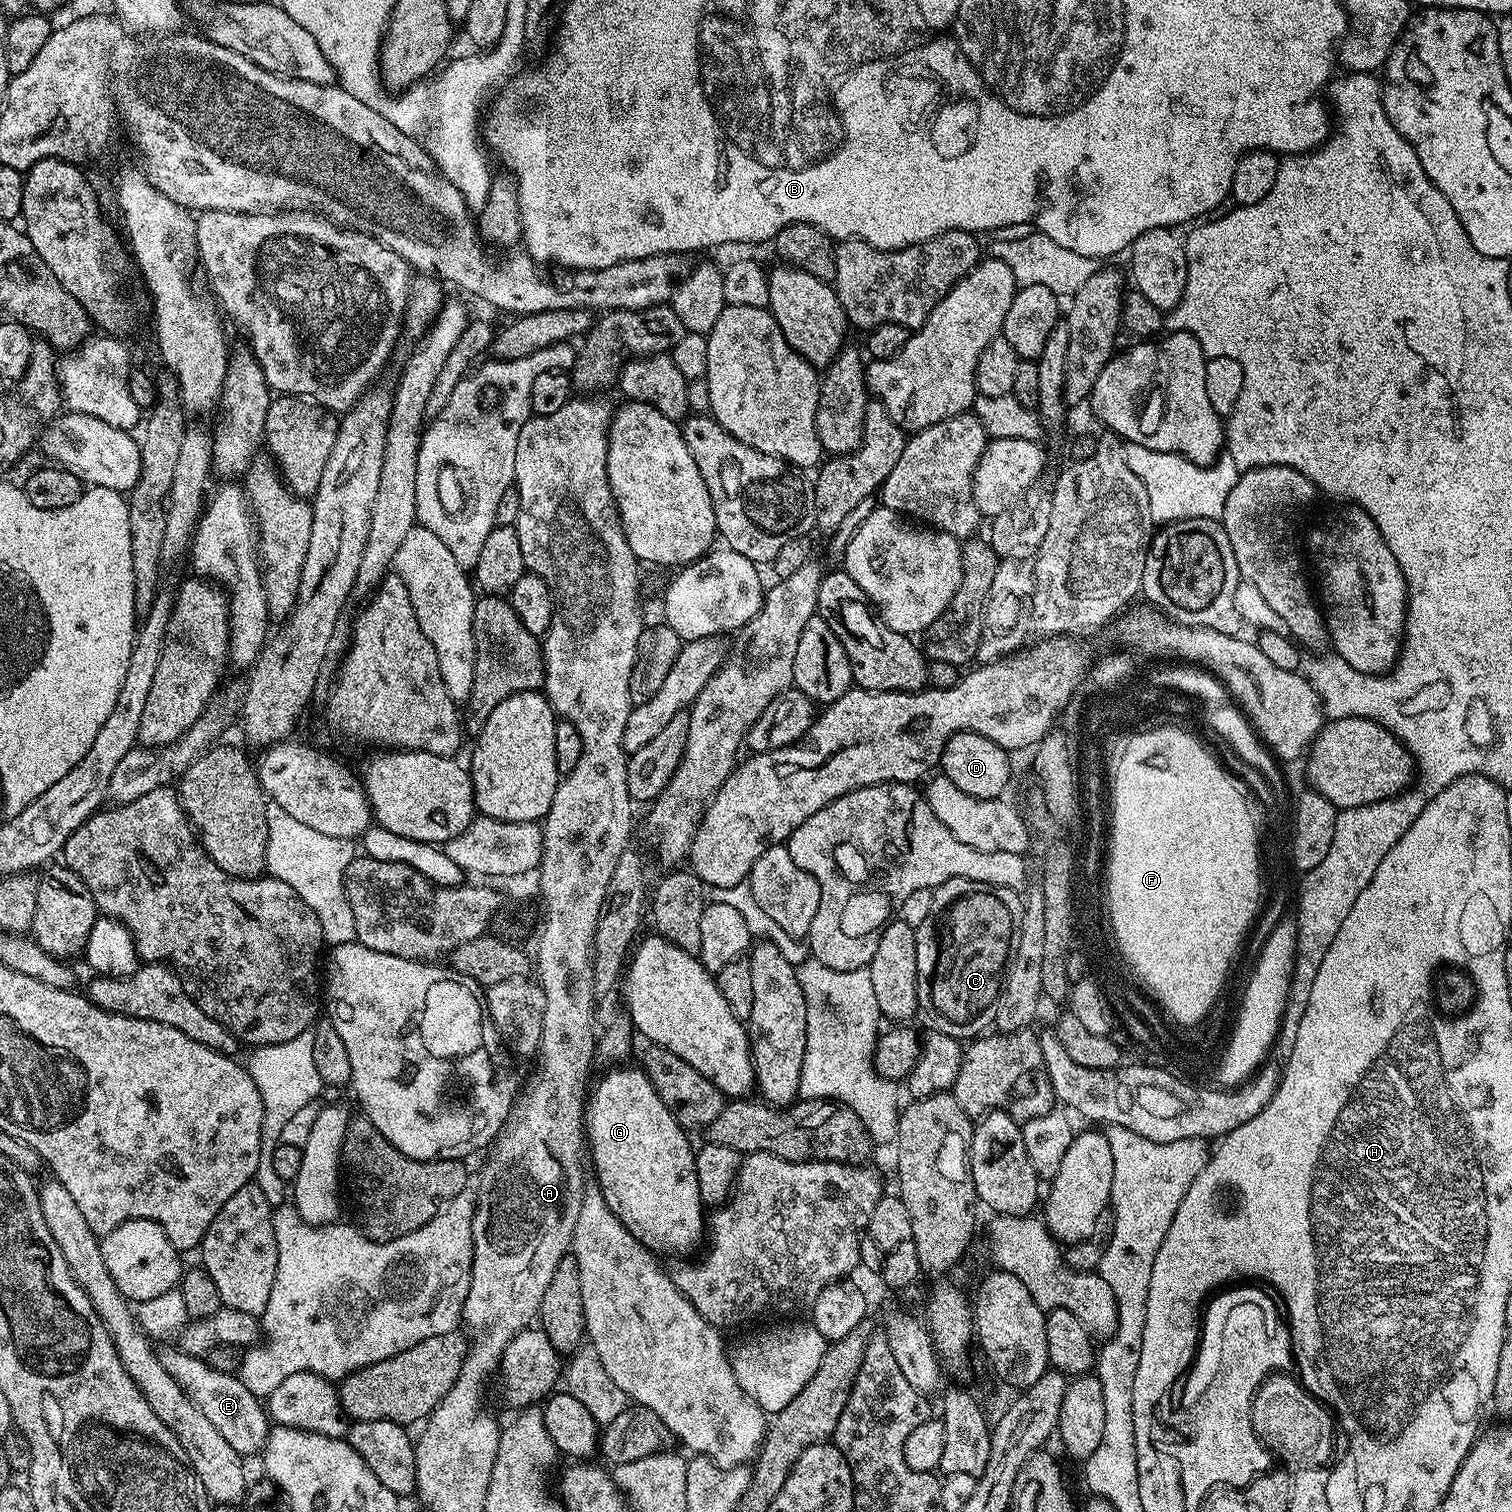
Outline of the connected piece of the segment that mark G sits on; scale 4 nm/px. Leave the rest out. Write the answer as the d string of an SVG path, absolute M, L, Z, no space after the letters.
M616 1066L613 1072L608 1072L596 1085L591 1085L590 1095L587 1097L584 1105L584 1117L582 1119L582 1128L586 1133L586 1148L592 1151L592 1164L596 1167L596 1176L600 1179L598 1191L604 1195L606 1206L610 1206L612 1213L620 1219L626 1226L626 1230L630 1230L630 1234L634 1234L634 1238L639 1240L645 1248L653 1253L660 1254L664 1252L688 1252L696 1243L703 1241L706 1236L706 1205L700 1199L700 1191L698 1190L698 1182L696 1181L696 1171L694 1170L694 1148L688 1145L689 1133L680 1127L679 1122L672 1117L672 1111L662 1102L662 1098L658 1098L658 1094L654 1090L654 1086L650 1082L650 1078L644 1073L643 1067L624 1068L628 1066Z

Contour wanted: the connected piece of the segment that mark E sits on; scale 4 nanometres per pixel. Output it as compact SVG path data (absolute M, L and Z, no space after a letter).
M178 1346L159 1349L158 1355L166 1374L170 1374L170 1378L174 1378L178 1386L182 1386L190 1402L198 1406L218 1430L218 1434L230 1444L231 1449L241 1456L257 1455L263 1449L270 1431L270 1420L263 1403L257 1396L250 1394L246 1386L242 1386L239 1375L214 1370L207 1359L186 1354Z

